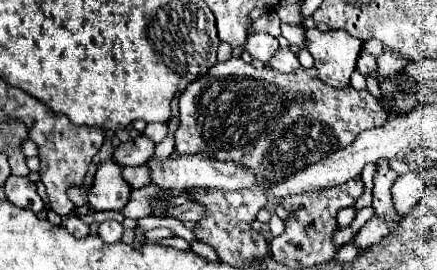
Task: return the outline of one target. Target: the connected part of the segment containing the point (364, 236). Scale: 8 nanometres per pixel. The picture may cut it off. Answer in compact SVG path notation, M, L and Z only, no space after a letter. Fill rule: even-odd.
M373 216L373 218L357 232L355 244L357 244L361 250L363 250L363 248L369 248L369 246L381 242L389 232L391 232L391 230L389 230L387 220L381 218L381 216Z

